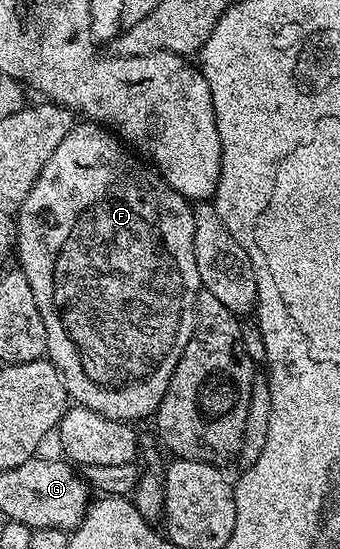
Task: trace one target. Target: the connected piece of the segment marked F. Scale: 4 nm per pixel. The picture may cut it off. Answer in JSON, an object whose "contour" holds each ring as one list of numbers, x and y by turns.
{"contour":[[80,121,69,132,69,136,65,136,65,140,61,140,59,147,53,152,53,156,49,156,49,164,45,164,45,168,41,168,41,172,37,176,37,180,27,189,27,195,23,197,23,201,17,207,17,254,19,250,19,262,23,274,29,280,29,288,33,288,33,296,37,300,37,308,41,312,41,320,45,320,45,332,47,333,47,352,46,357,61,372,61,376,65,380,65,388,67,389,67,397,72,403,89,408,93,412,101,412,101,416,109,416,117,418,121,422,128,424,138,423,138,418,150,419,152,415,158,411,161,400,165,396,165,392,169,388,169,380,173,376,173,372,177,368,177,364,181,360,181,356,185,352,185,344,189,344,189,336,193,336,193,328,195,327,195,301,201,289,199,285,199,273,197,272,197,260,193,256,193,228,195,227,195,211,192,203,188,199,178,194,168,182,159,175,159,171,152,168,146,161,140,160,112,131,90,121]]}

